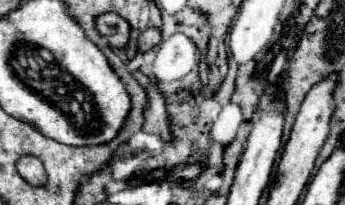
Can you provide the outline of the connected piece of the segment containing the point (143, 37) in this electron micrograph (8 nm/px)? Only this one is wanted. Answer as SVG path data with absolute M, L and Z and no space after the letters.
M145 29L145 31L141 31L141 35L137 39L137 49L141 53L145 53L145 51L153 49L159 41L161 41L161 31L159 29Z

